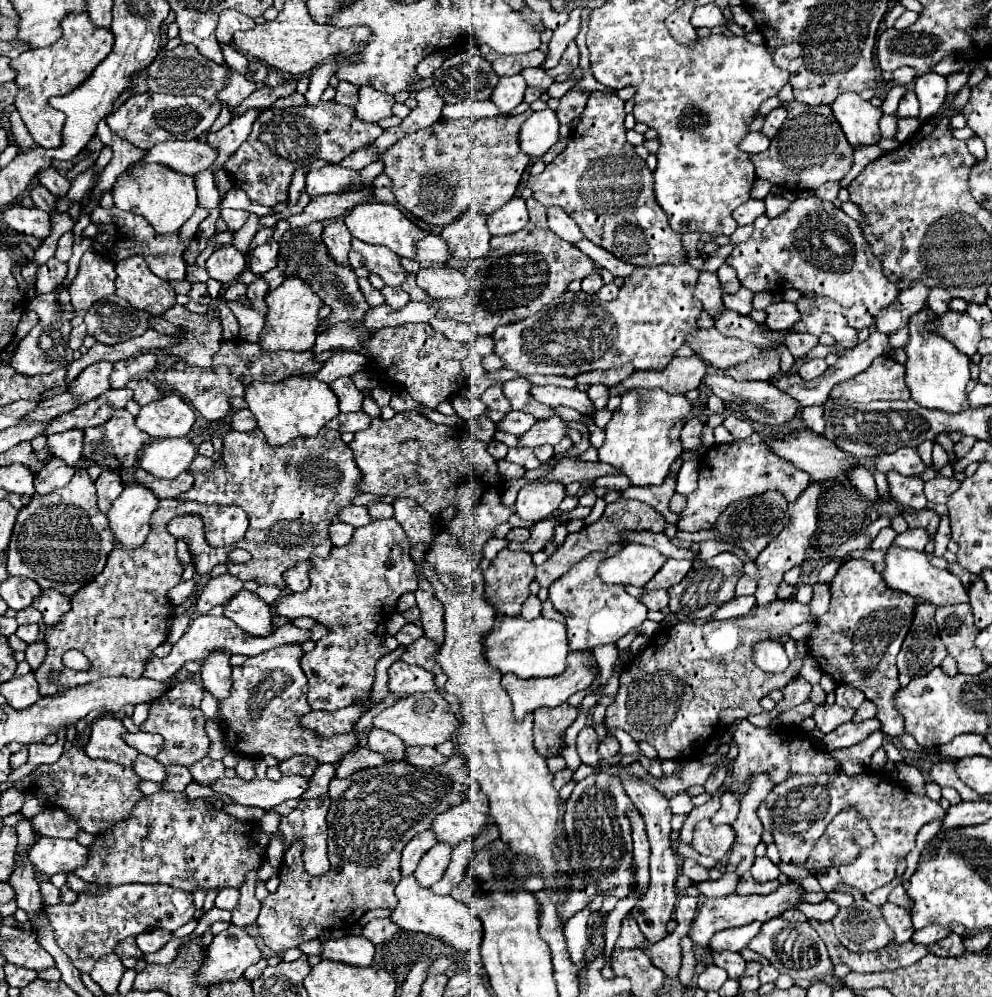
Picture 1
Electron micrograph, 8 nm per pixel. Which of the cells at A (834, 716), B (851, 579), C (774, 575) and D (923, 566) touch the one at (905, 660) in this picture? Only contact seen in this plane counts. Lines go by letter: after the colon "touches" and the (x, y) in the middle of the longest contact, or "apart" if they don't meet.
A: apart
B: touches (905, 636)
C: apart
D: touches (927, 601)

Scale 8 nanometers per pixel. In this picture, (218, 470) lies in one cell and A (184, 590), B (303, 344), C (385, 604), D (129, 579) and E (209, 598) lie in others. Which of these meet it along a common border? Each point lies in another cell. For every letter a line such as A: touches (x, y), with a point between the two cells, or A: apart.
A: apart
B: apart
C: touches (321, 556)
D: touches (220, 504)
E: touches (237, 576)

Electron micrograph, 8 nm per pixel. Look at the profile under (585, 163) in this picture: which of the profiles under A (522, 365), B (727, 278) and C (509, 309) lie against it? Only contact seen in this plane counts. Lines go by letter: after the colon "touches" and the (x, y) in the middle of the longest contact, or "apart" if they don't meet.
A: touches (660, 264)
B: apart
C: touches (538, 201)

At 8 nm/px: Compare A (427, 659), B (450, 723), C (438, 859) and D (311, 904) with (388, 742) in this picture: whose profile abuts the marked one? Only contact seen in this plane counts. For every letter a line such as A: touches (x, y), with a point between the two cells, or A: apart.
A: apart
B: touches (392, 734)
C: apart
D: touches (395, 761)

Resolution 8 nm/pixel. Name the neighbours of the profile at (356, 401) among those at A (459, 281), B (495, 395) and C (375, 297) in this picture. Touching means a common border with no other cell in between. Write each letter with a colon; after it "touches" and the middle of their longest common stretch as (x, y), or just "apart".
A: apart
B: apart
C: apart

